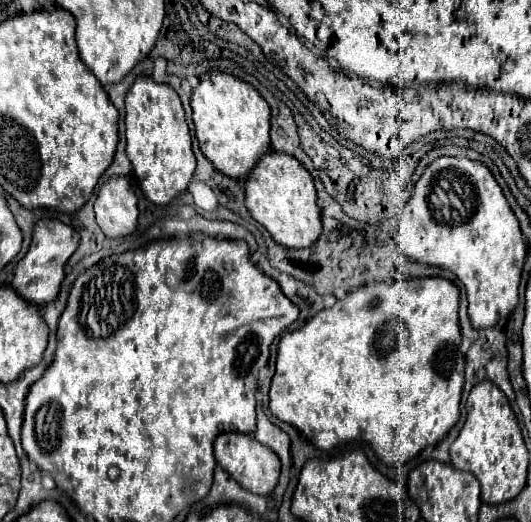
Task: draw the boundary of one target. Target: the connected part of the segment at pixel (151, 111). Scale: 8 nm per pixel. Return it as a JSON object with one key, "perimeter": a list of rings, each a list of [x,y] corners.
{"perimeter":[[[139,76],[125,96],[125,112],[127,158],[133,166],[133,174],[145,196],[155,204],[165,206],[179,192],[187,190],[195,170],[191,136],[181,100],[171,86],[157,84],[151,76]]]}

